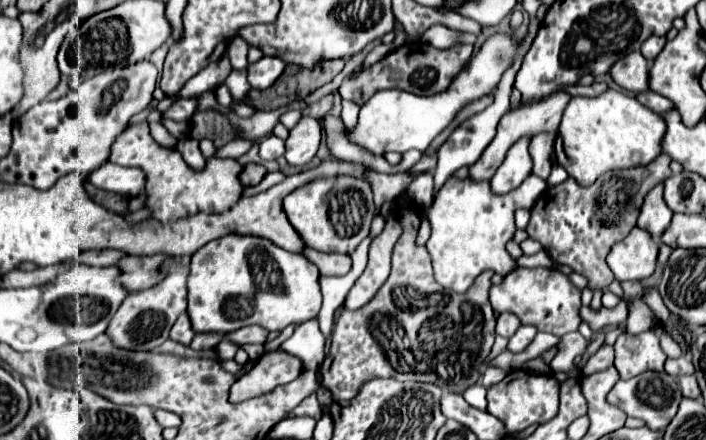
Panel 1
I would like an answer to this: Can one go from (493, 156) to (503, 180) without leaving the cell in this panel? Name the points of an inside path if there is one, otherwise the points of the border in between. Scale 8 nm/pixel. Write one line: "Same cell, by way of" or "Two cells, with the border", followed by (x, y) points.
Two cells, with the border (488, 181), (494, 176), (496, 169), (504, 162), (510, 147), (513, 147), (521, 138), (531, 138)

